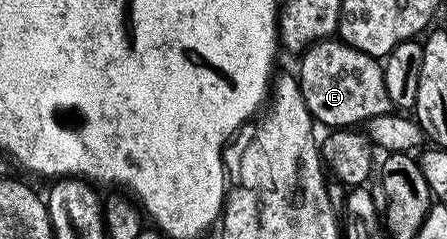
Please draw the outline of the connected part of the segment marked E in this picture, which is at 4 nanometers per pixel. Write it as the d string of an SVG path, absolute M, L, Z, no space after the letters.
M340 39L316 41L300 54L299 60L301 60L301 66L295 69L295 76L303 91L303 103L307 103L307 111L311 111L314 122L318 126L326 125L324 128L329 131L361 127L372 117L388 113L394 108L384 83L384 64L378 58L351 47L345 41Z

